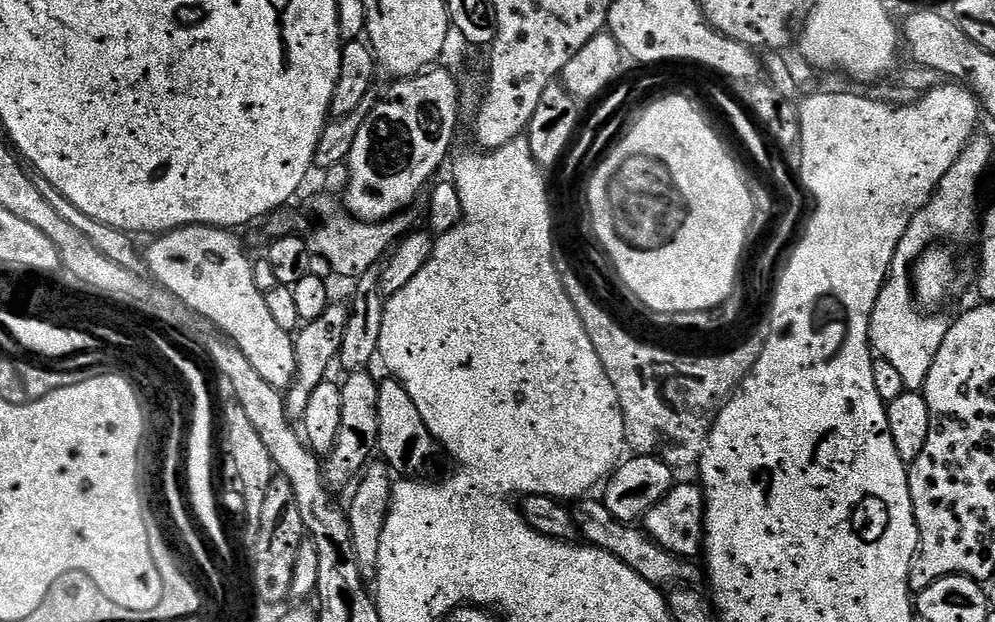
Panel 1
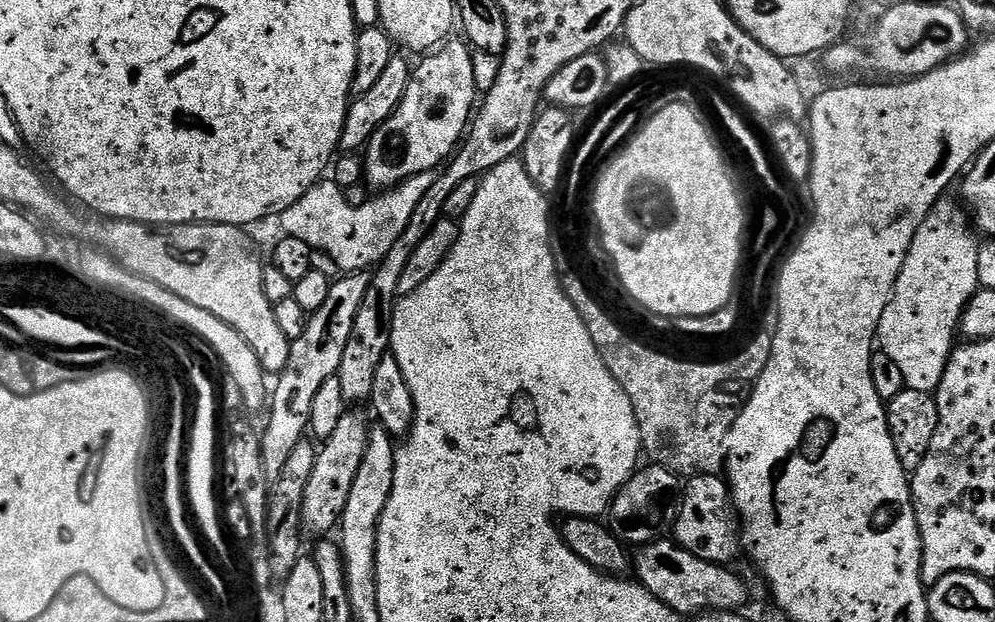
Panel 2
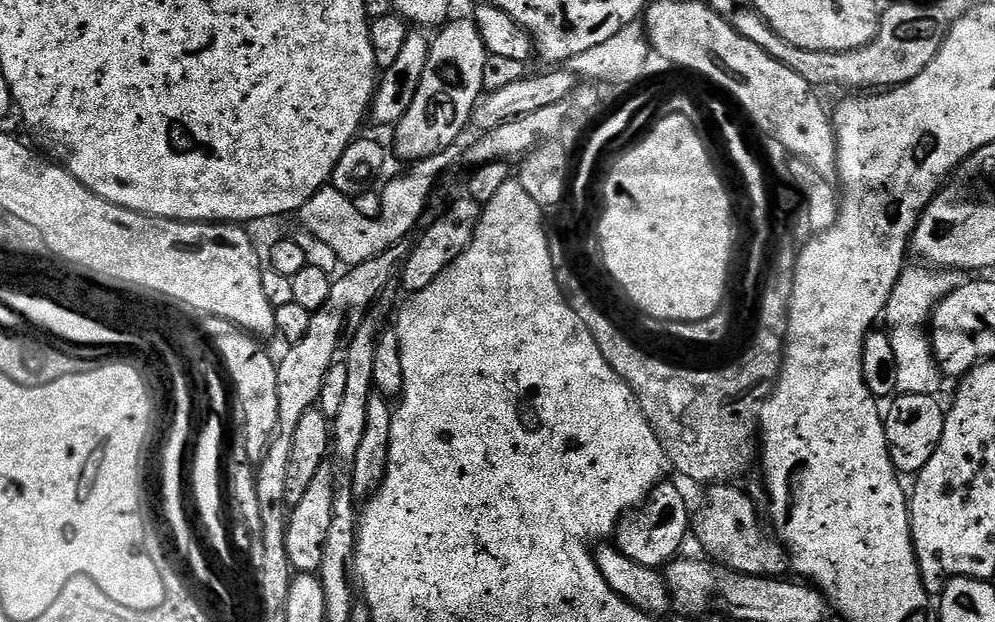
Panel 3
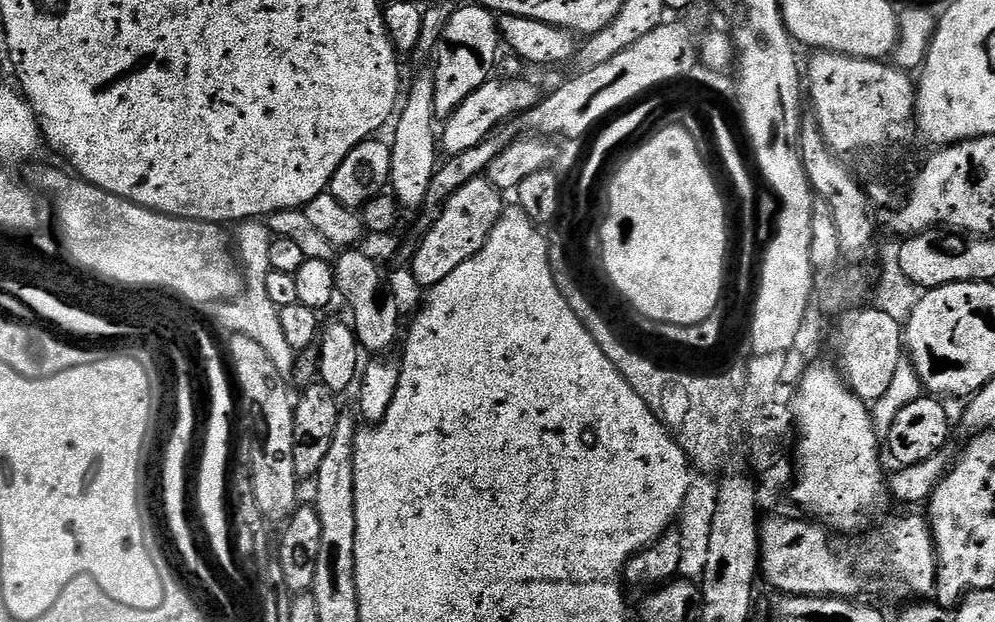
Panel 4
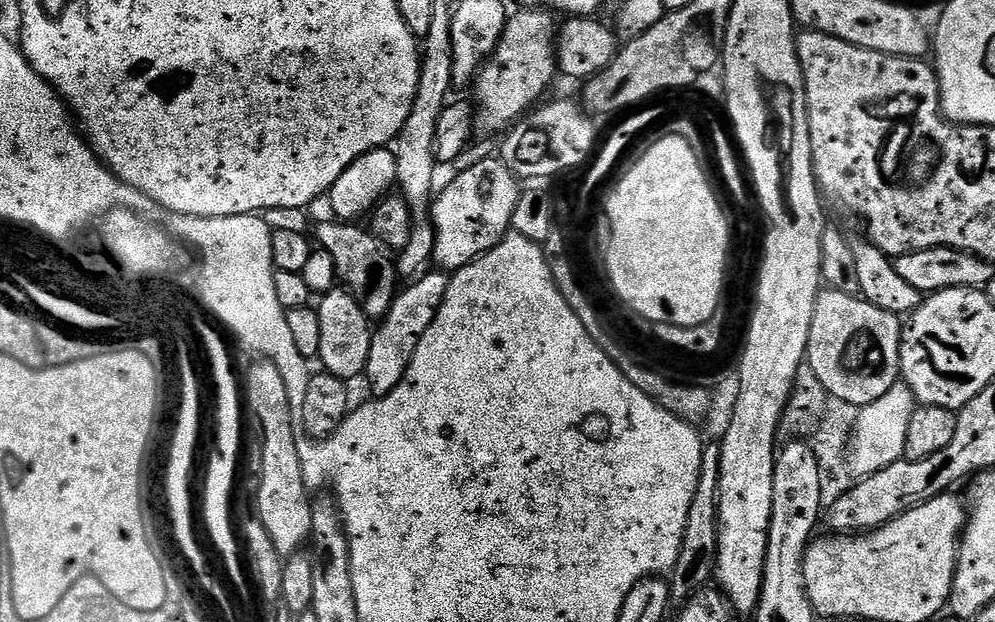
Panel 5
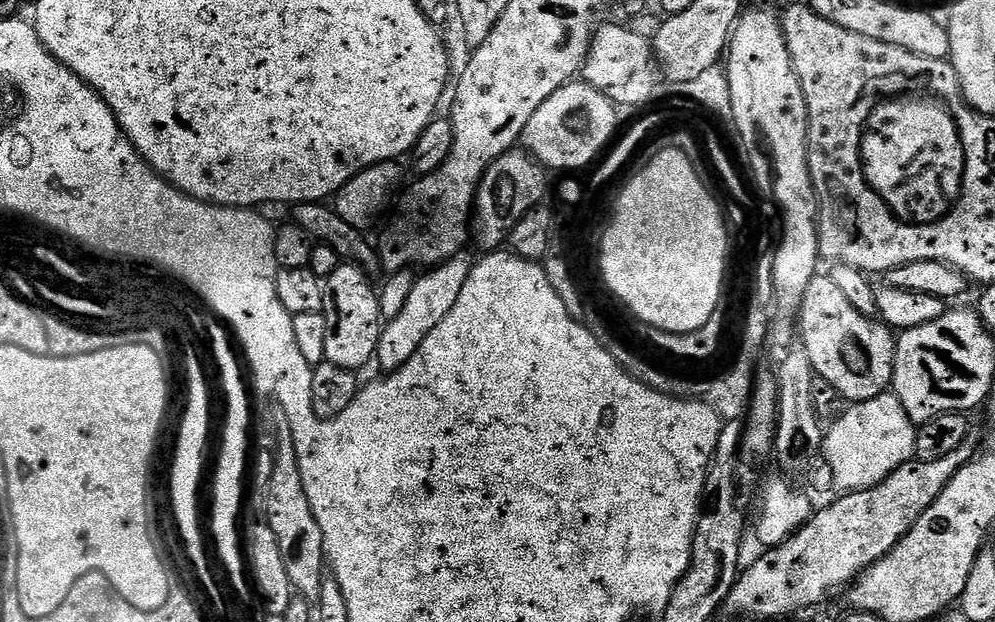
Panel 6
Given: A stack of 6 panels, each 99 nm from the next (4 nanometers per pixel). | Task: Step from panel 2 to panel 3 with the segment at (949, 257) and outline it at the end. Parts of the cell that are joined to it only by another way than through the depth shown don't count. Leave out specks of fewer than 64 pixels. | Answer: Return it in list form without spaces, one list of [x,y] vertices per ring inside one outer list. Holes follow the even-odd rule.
[[[908,266],[900,273],[882,320],[883,323],[888,323],[886,331],[890,338],[890,346],[894,346],[894,362],[898,370],[896,392],[936,396],[939,393],[942,373],[932,352],[930,317],[941,300],[945,300],[950,293],[966,283],[966,276],[965,273],[955,270],[941,270],[931,266],[919,267]]]

